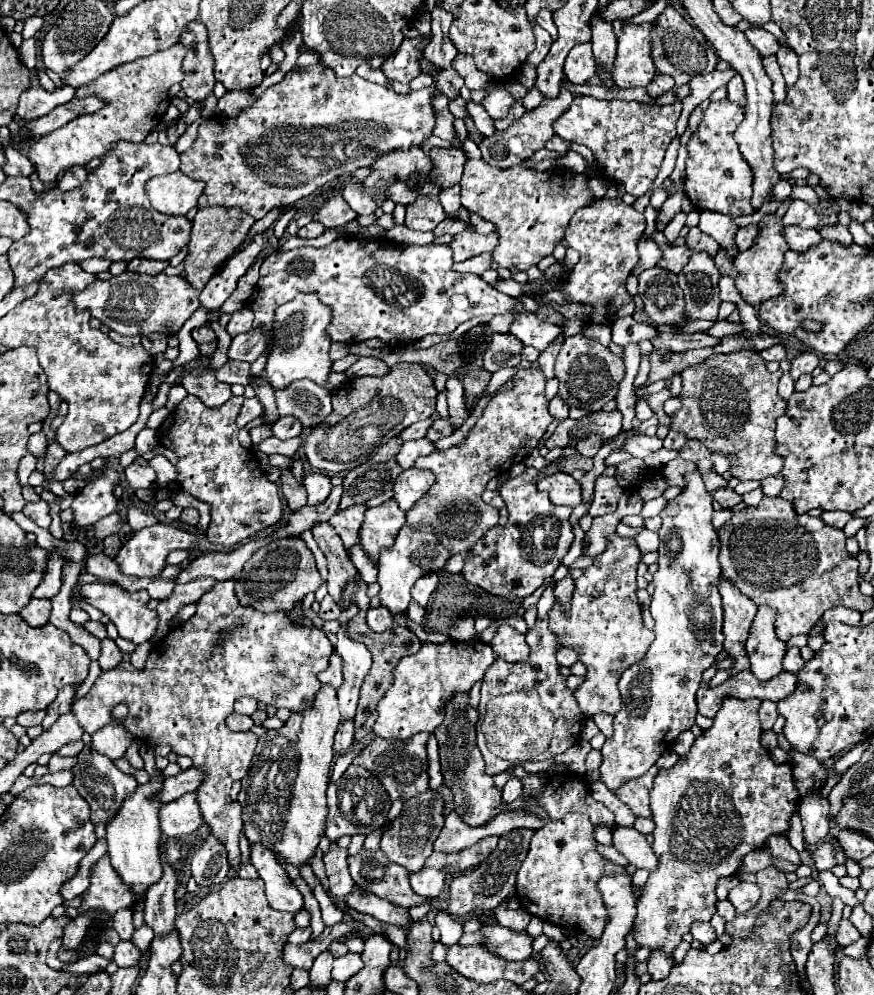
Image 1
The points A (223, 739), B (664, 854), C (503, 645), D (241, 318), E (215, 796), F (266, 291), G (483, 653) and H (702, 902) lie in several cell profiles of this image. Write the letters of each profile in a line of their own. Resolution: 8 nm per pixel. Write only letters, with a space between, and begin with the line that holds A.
A E
B H
C
D
F
G

